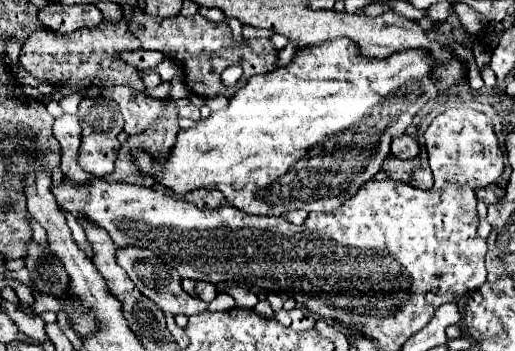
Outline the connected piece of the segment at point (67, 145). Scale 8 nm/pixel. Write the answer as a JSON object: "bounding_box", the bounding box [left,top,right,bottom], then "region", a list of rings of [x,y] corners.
{"bounding_box":[52,114,94,182],"region":[[[68,114],[58,118],[54,122],[54,126],[52,126],[52,134],[62,146],[62,170],[64,170],[64,176],[76,178],[78,182],[88,182],[88,178],[94,178],[94,176],[86,174],[76,162],[78,148],[80,148],[80,132],[82,132],[82,128],[80,128],[78,118],[68,116]]]}

